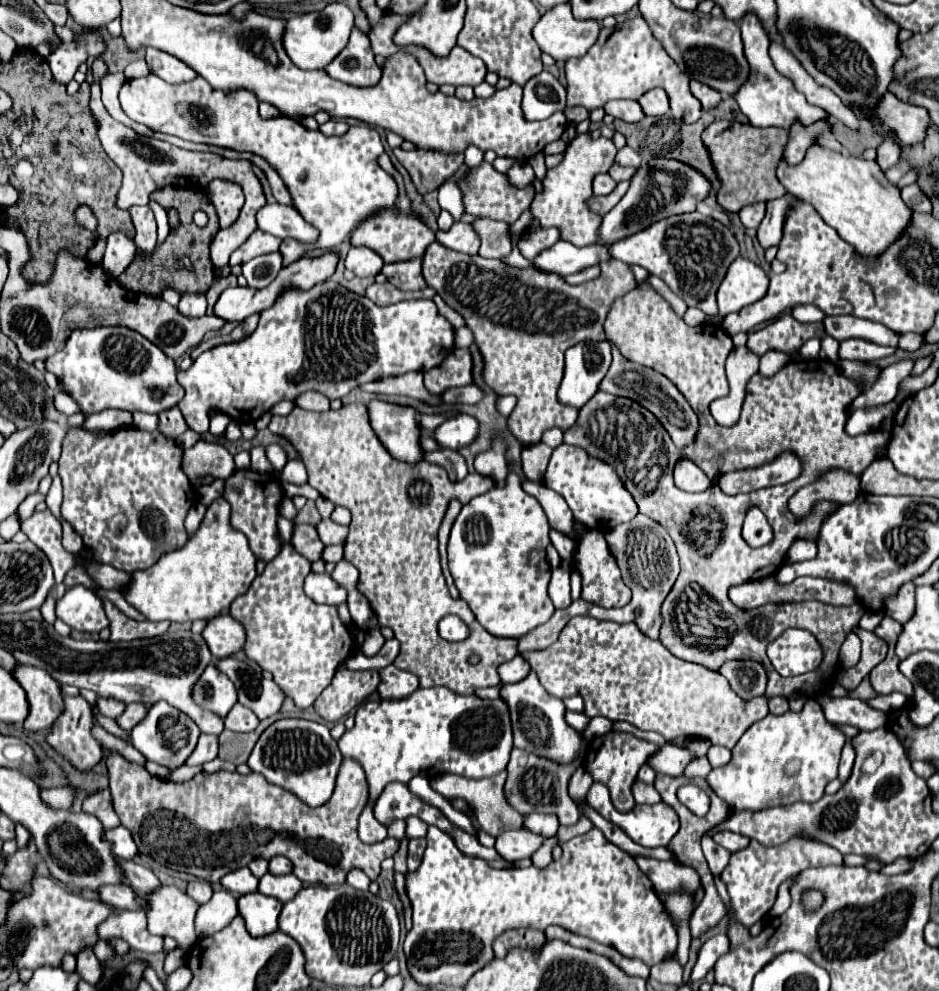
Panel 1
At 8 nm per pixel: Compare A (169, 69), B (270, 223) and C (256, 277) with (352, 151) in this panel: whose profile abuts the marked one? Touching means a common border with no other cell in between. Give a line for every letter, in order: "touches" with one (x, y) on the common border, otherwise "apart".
A: touches (171, 82)
B: touches (308, 222)
C: touches (282, 257)

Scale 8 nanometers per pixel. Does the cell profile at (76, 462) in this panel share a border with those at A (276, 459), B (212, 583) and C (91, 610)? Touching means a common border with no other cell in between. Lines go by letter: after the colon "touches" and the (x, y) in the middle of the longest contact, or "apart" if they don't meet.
A: apart
B: touches (160, 557)
C: apart

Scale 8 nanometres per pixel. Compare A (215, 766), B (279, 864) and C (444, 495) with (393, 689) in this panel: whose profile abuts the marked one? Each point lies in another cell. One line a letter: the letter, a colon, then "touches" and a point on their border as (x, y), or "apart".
A: apart
B: apart
C: touches (408, 672)

